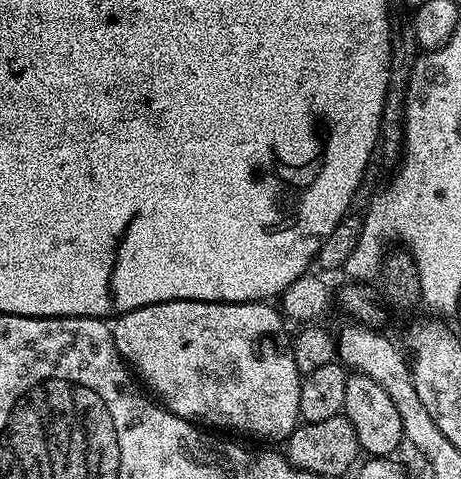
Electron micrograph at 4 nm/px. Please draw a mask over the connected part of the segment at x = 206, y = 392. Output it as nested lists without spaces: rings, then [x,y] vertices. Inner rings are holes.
[[[156,302],[150,306],[135,308],[131,312],[120,315],[111,326],[113,343],[117,353],[131,367],[132,373],[138,379],[141,377],[154,390],[152,393],[156,395],[160,405],[164,406],[169,413],[185,418],[191,423],[206,422],[206,424],[201,423],[206,427],[230,426],[231,429],[242,430],[243,433],[250,434],[253,438],[270,438],[273,442],[279,441],[280,438],[281,441],[287,440],[293,435],[293,431],[297,429],[301,418],[301,413],[299,412],[299,388],[301,387],[303,375],[295,364],[291,334],[285,331],[286,319],[276,310],[277,315],[269,306],[272,305],[265,302]]]

